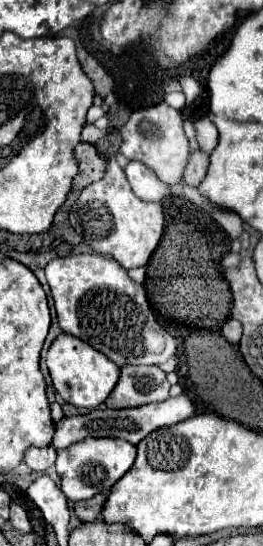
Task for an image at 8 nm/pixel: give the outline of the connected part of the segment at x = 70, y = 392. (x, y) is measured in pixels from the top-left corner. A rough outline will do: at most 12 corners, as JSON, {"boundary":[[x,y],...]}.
{"boundary":[[68,333],[48,349],[58,395],[96,409],[120,367]]}

